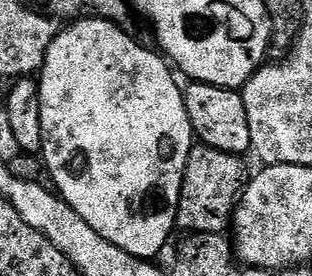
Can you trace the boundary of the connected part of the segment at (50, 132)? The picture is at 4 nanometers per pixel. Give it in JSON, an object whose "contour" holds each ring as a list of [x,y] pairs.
{"contour":[[[79,19],[67,24],[54,38],[52,47],[46,52],[46,62],[42,64],[38,81],[44,168],[45,172],[49,173],[53,179],[54,189],[58,196],[69,203],[72,211],[76,211],[76,215],[80,215],[80,219],[84,219],[84,223],[88,223],[88,227],[92,227],[92,231],[96,231],[96,235],[100,235],[108,243],[112,243],[120,251],[127,253],[129,257],[154,259],[154,256],[165,247],[170,232],[175,232],[178,224],[178,200],[182,190],[184,167],[188,163],[190,150],[196,144],[196,138],[192,123],[188,119],[186,104],[182,98],[183,86],[181,84],[178,86],[174,82],[175,74],[172,72],[171,66],[157,52],[154,54],[152,50],[145,49],[140,42],[133,41],[129,37],[130,35],[127,30],[119,29],[118,26],[107,21]]]}

